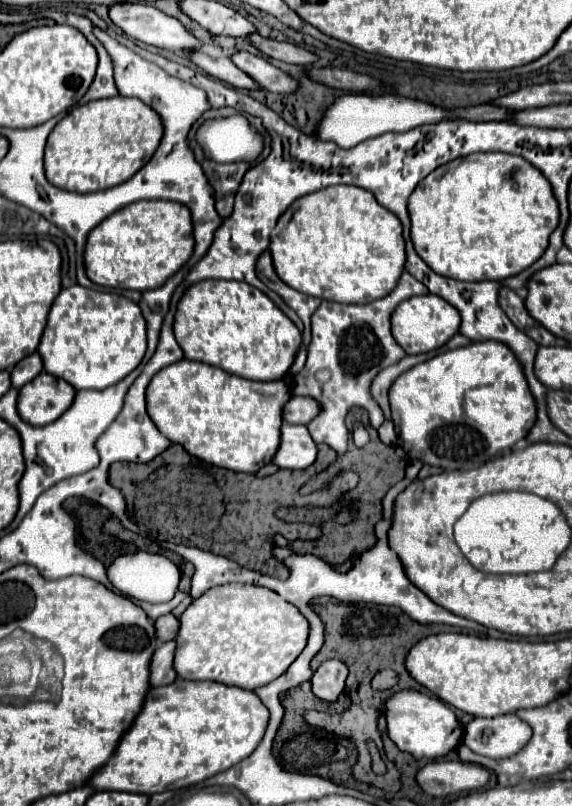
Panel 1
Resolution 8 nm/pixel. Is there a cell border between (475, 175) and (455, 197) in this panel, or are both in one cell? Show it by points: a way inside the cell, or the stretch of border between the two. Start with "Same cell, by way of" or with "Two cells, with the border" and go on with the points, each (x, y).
Same cell, by way of (471, 190)

